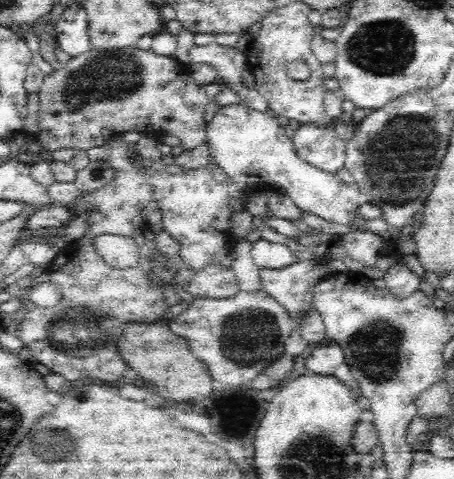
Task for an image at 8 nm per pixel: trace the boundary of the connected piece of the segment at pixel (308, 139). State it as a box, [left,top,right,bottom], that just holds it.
[291,123,345,173]

